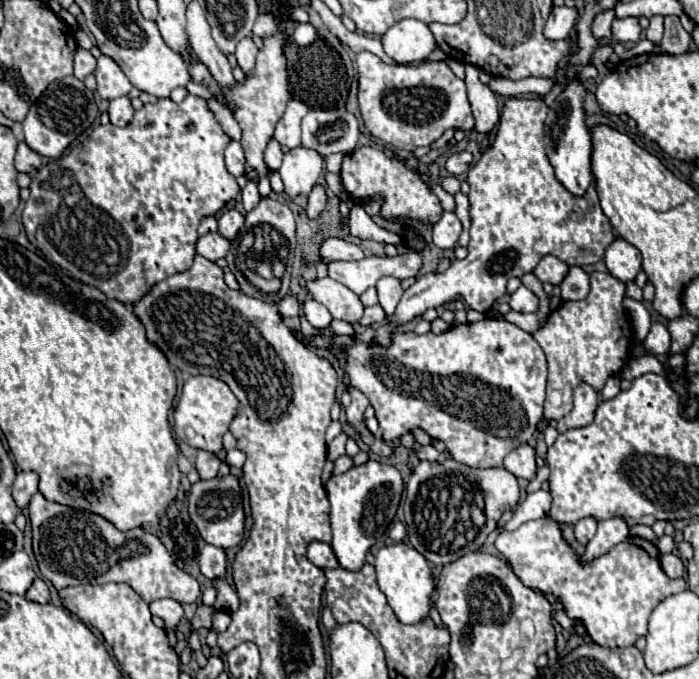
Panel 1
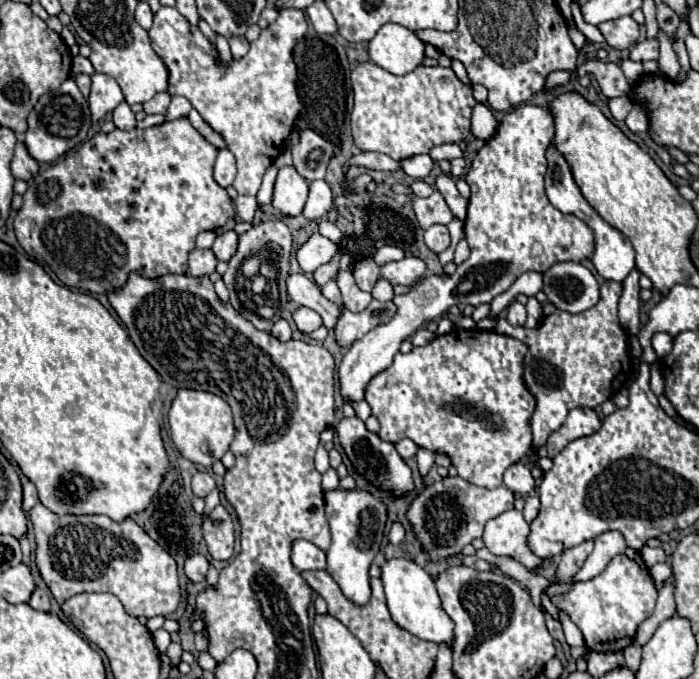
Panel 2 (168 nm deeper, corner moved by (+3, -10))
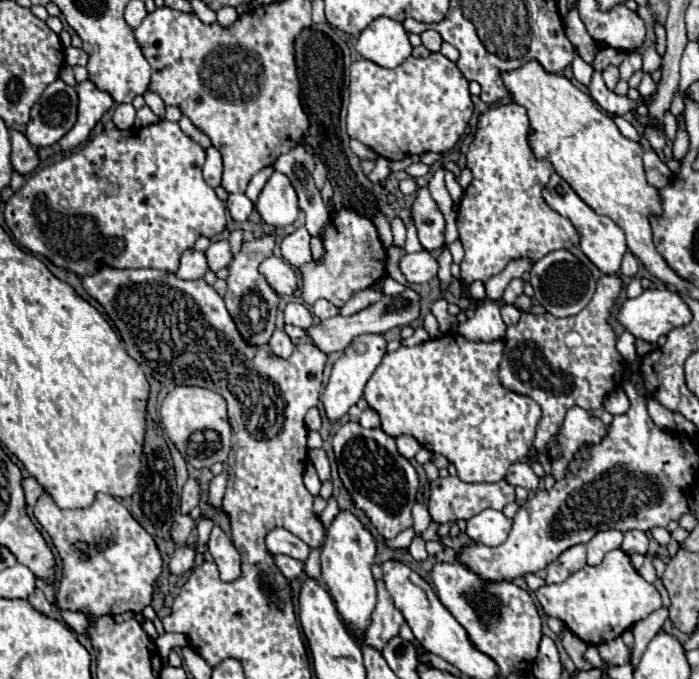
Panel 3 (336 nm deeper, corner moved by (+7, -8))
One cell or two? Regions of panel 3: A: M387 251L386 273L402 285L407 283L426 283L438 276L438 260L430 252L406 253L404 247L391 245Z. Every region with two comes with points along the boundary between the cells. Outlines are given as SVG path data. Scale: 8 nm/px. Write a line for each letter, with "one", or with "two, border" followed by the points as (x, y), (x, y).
A: two, border (405, 252), (400, 258), (399, 269), (407, 282)

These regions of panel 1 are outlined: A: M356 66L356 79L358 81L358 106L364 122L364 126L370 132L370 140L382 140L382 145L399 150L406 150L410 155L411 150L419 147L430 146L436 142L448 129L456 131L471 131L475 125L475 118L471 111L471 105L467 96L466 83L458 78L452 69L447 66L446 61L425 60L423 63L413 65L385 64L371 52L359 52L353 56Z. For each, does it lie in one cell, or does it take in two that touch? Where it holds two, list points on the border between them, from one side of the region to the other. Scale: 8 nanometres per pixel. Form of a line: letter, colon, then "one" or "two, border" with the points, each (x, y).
A: one

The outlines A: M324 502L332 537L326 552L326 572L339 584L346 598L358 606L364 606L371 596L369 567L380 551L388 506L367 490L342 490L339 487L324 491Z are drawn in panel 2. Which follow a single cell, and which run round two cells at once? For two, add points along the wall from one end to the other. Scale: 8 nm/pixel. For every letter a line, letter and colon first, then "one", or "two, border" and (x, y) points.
A: one

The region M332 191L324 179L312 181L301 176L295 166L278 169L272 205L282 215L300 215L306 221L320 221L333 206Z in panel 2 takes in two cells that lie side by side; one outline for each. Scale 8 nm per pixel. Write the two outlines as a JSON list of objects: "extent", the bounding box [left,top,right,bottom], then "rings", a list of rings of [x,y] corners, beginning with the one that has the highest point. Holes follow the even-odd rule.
[{"extent":[272,166,309,216],"rings":[[[283,166],[278,169],[276,176],[272,205],[282,215],[301,216],[309,188],[309,180],[301,176],[295,166]]]},{"extent":[302,179,333,221],"rings":[[[324,179],[312,181],[310,183],[307,203],[302,210],[302,217],[306,221],[320,221],[330,213],[333,206],[332,191]]]}]

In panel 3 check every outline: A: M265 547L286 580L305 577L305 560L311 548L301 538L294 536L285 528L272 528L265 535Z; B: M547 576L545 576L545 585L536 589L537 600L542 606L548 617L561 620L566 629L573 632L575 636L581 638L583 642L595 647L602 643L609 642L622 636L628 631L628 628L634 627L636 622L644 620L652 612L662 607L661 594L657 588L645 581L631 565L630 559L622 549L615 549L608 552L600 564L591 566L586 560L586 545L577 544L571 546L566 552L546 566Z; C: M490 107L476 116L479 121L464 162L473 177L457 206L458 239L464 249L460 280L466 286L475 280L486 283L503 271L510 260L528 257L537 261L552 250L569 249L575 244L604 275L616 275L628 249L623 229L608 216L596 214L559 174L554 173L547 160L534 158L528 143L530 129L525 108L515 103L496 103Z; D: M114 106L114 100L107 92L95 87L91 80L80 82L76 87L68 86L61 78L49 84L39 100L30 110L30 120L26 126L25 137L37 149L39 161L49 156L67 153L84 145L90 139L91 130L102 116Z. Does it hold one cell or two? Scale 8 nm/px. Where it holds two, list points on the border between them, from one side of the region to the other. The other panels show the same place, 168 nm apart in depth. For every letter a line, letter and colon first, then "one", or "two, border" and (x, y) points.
A: two, border (272, 555), (282, 553), (295, 557), (304, 563)
B: two, border (587, 565), (559, 583), (545, 585)
C: two, border (553, 172), (541, 190), (542, 198), (551, 208), (570, 222), (578, 235), (578, 243)
D: two, border (76, 87), (77, 109), (74, 123), (55, 143), (37, 149)

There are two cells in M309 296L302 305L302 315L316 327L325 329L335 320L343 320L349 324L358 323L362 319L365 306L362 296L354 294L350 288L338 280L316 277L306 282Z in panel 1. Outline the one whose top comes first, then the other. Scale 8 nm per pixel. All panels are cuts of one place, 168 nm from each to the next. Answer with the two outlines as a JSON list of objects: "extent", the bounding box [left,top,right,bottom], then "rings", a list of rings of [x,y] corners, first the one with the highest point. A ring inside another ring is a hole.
[{"extent":[306,277,365,324],"rings":[[[316,277],[306,282],[309,296],[330,311],[332,319],[343,320],[349,324],[358,323],[362,319],[365,306],[362,296],[354,294],[350,288],[338,280]]]},{"extent":[302,296,333,329],"rings":[[[311,296],[305,298],[302,305],[302,315],[316,329],[325,329],[333,321],[330,311],[323,304],[316,302]]]}]

